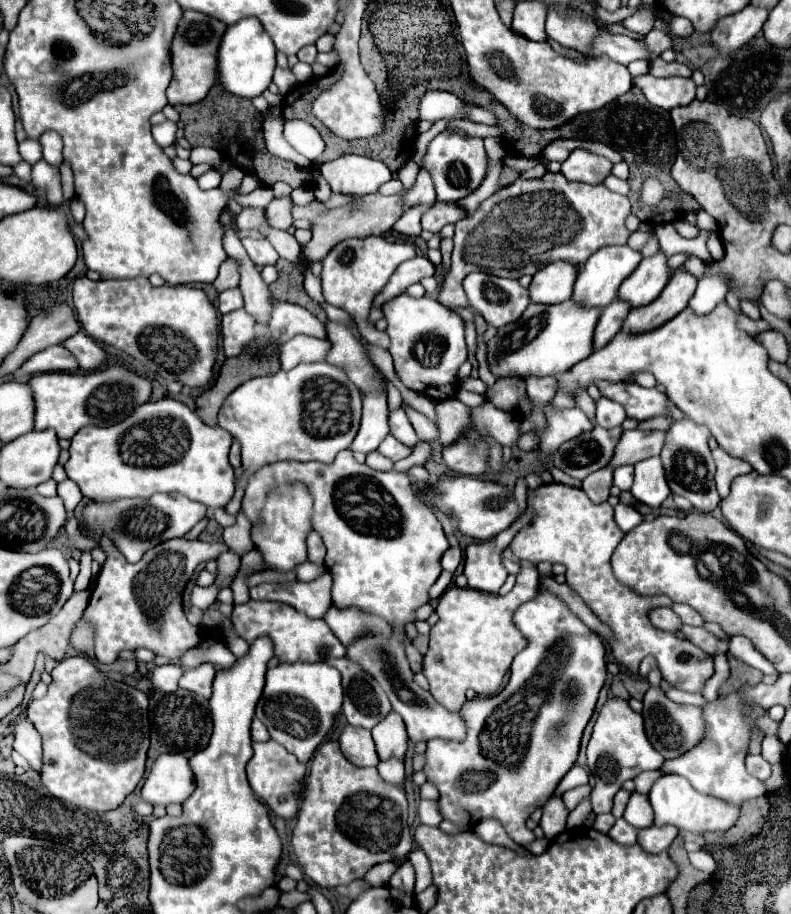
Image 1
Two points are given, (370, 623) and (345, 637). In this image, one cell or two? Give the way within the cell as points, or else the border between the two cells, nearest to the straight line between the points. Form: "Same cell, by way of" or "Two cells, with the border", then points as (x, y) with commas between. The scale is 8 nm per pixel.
Same cell, by way of (355, 628)

